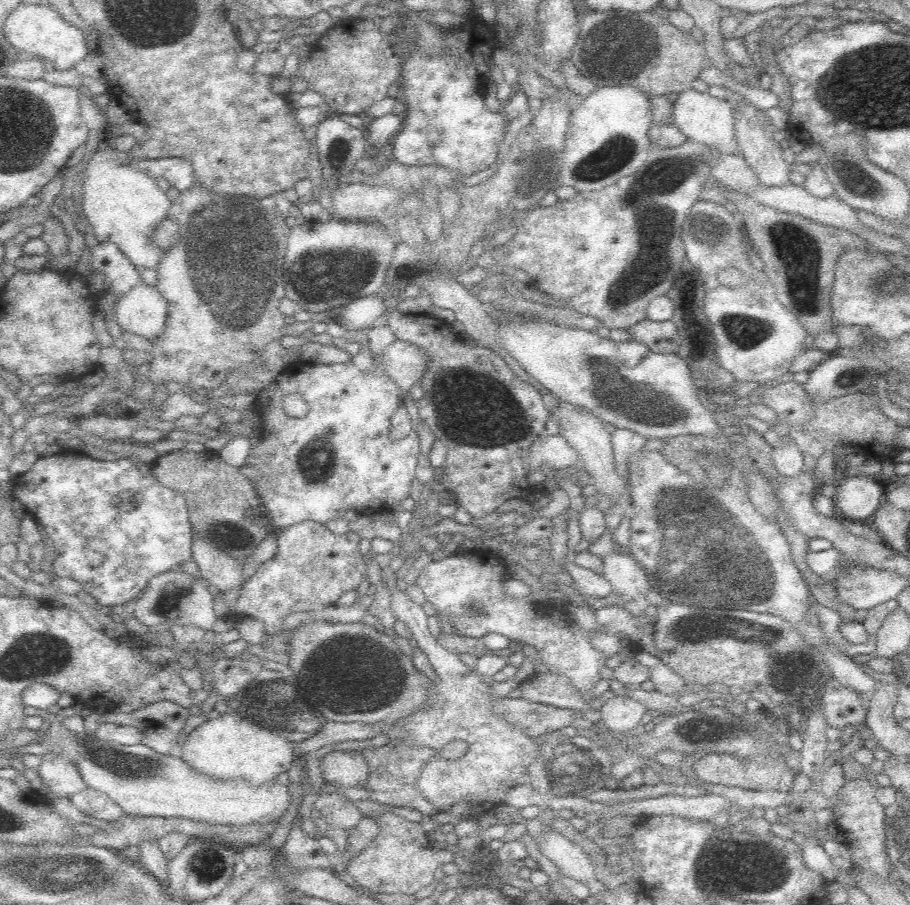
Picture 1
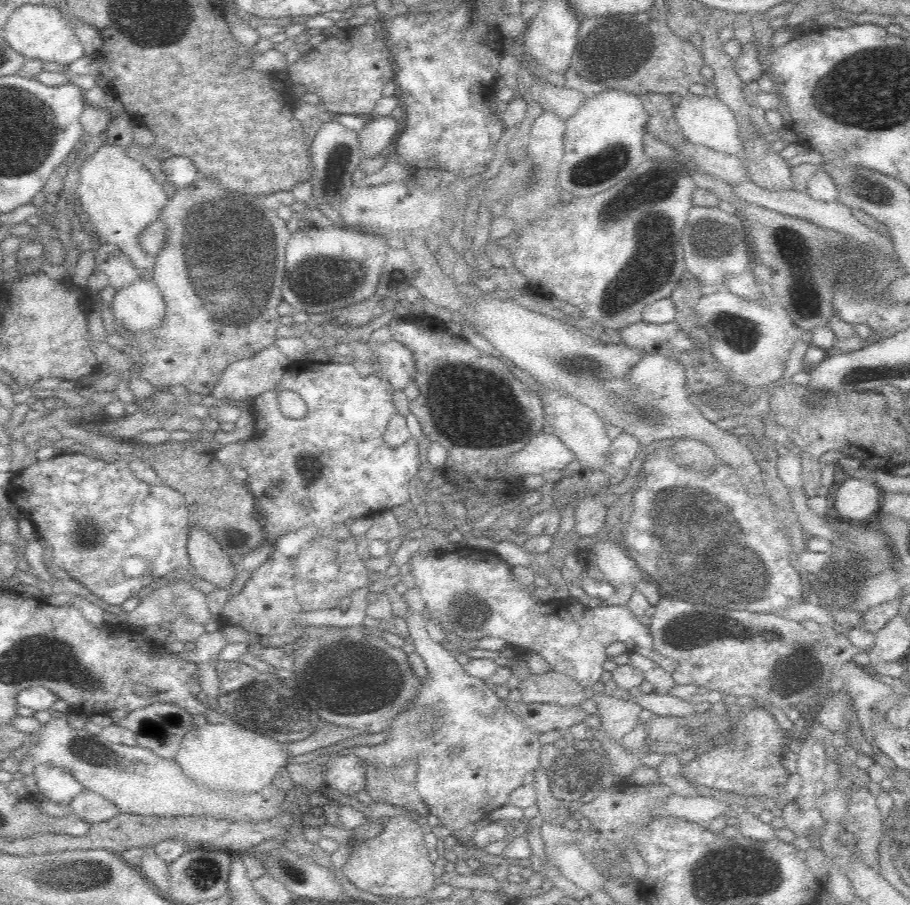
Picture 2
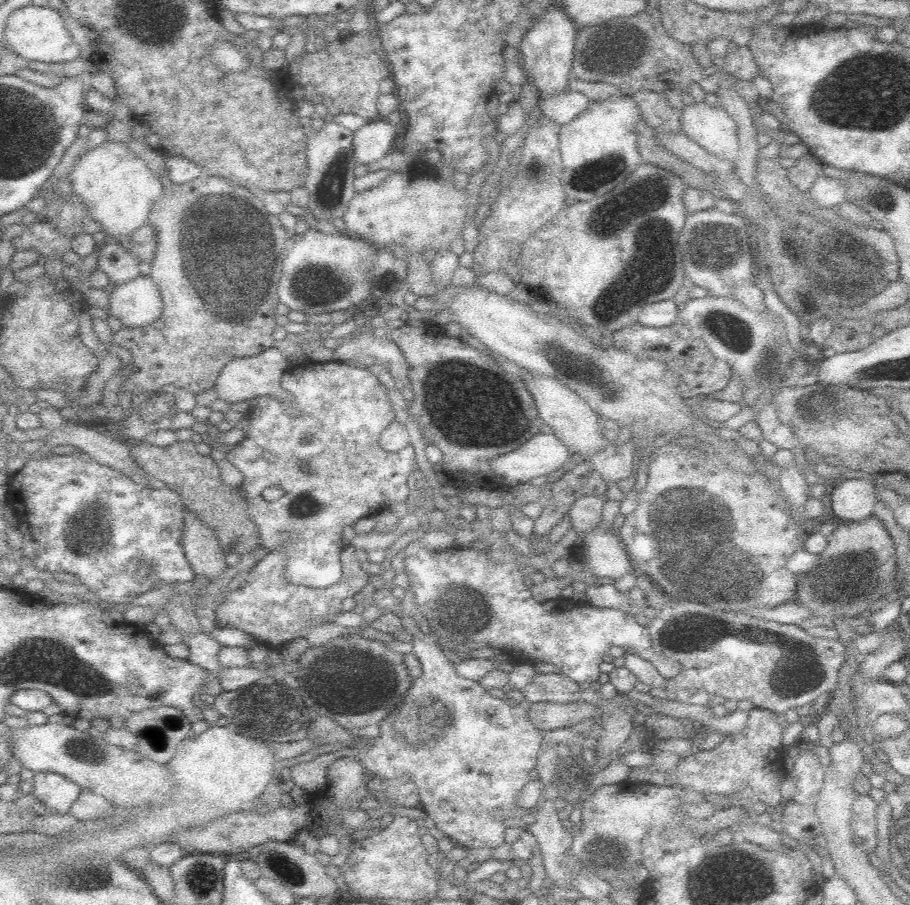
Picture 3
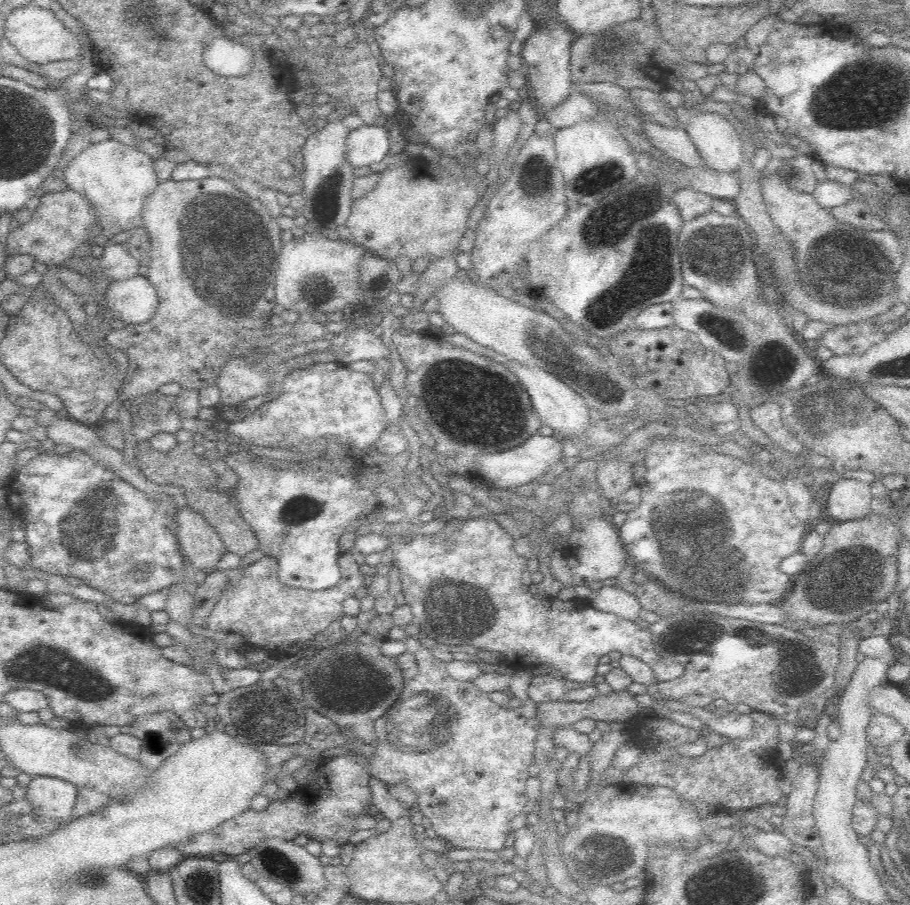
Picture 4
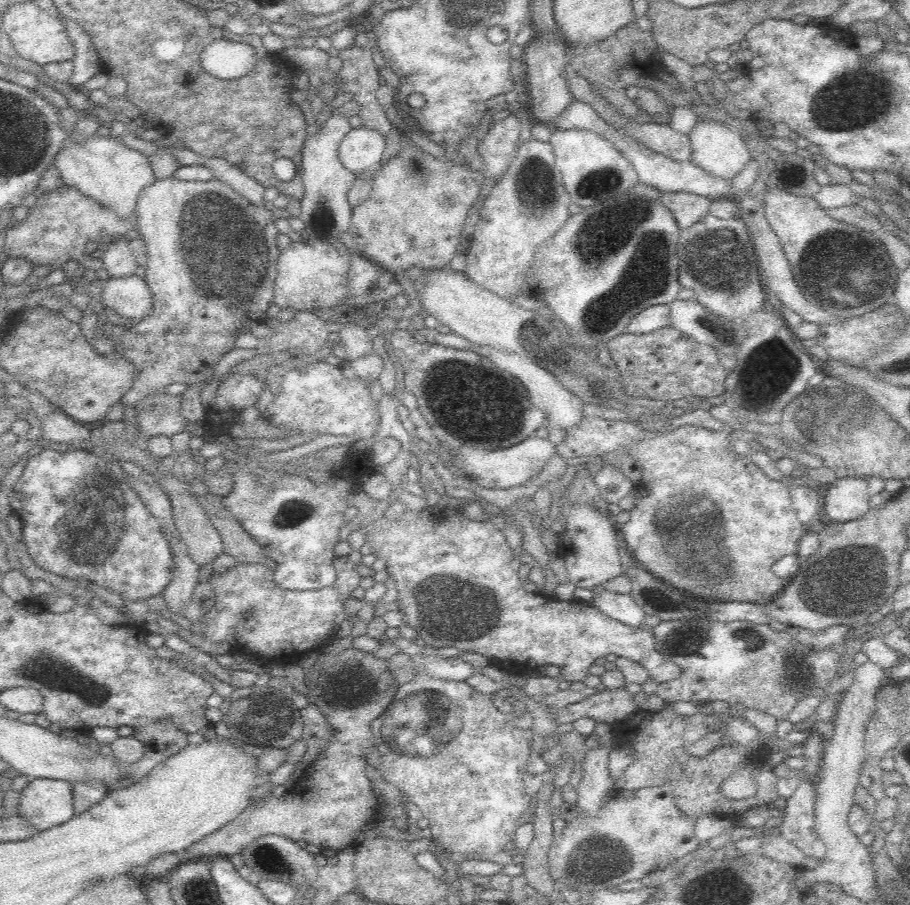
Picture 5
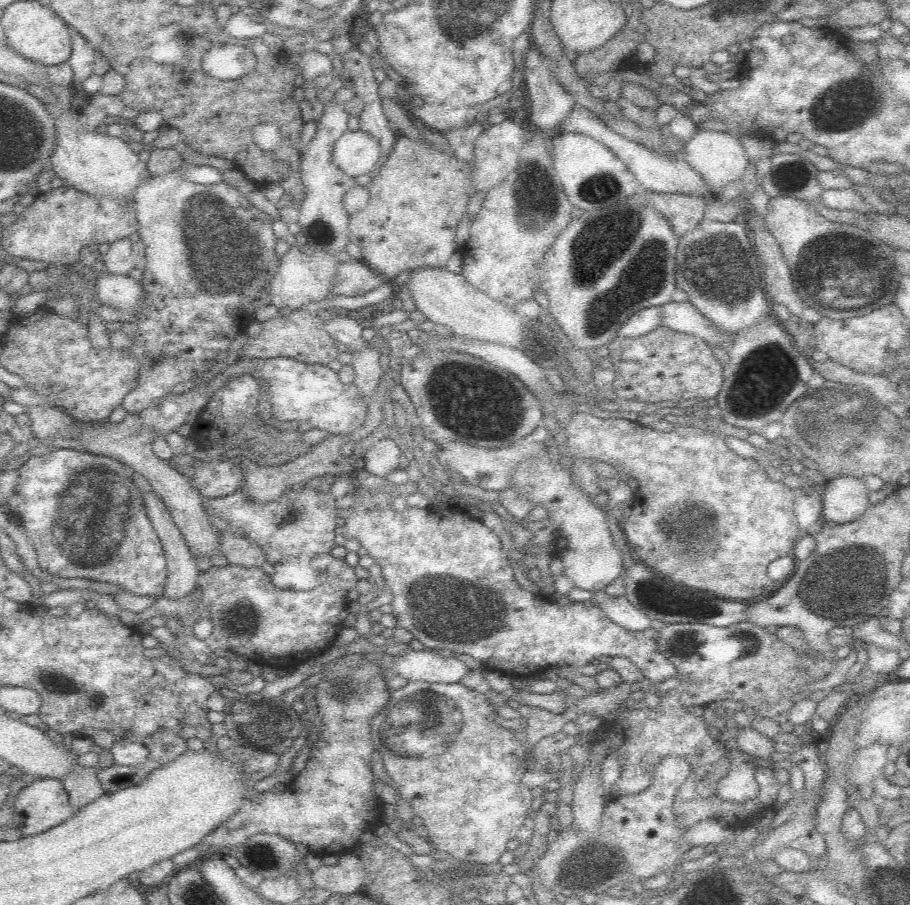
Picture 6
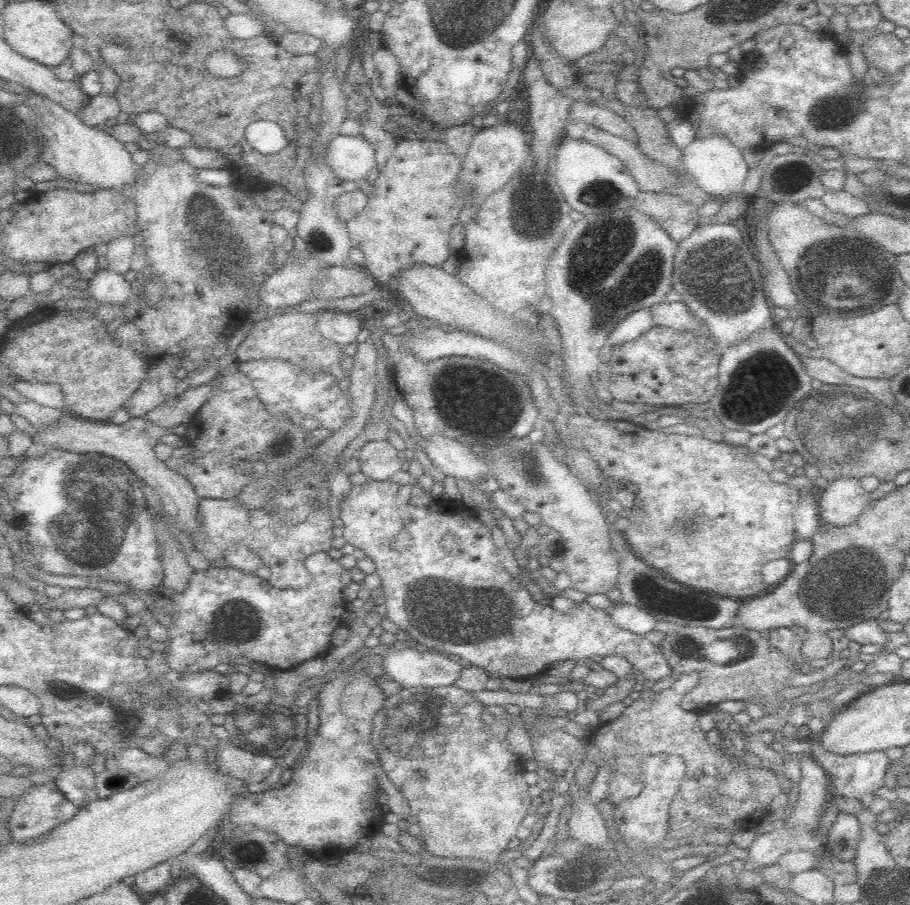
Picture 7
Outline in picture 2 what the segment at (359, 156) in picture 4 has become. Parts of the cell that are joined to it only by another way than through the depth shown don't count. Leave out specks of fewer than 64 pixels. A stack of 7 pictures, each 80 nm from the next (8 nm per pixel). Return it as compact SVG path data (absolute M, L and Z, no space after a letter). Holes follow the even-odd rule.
M372 117L359 132L362 158L369 160L380 156L382 150L391 143L398 133L398 122L387 117Z

